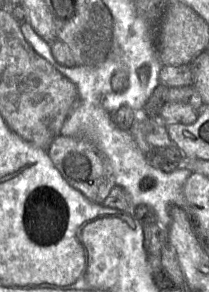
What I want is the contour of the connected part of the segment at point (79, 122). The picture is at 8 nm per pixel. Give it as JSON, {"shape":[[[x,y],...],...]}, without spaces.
{"shape":[[[87,101],[77,103],[64,122],[61,134],[85,138],[103,154],[111,165],[116,185],[123,187],[130,195],[131,206],[125,209],[126,212],[134,213],[136,206],[140,204],[149,205],[155,211],[157,223],[168,228],[172,206],[179,206],[187,210],[183,188],[192,172],[187,168],[164,172],[153,167],[137,146],[130,131],[117,127],[110,113],[102,107]]]}

